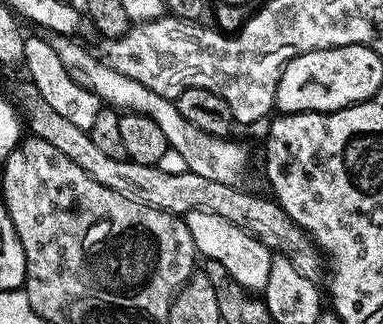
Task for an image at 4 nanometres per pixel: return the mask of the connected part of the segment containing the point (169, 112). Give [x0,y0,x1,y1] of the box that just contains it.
[49,35,250,187]

